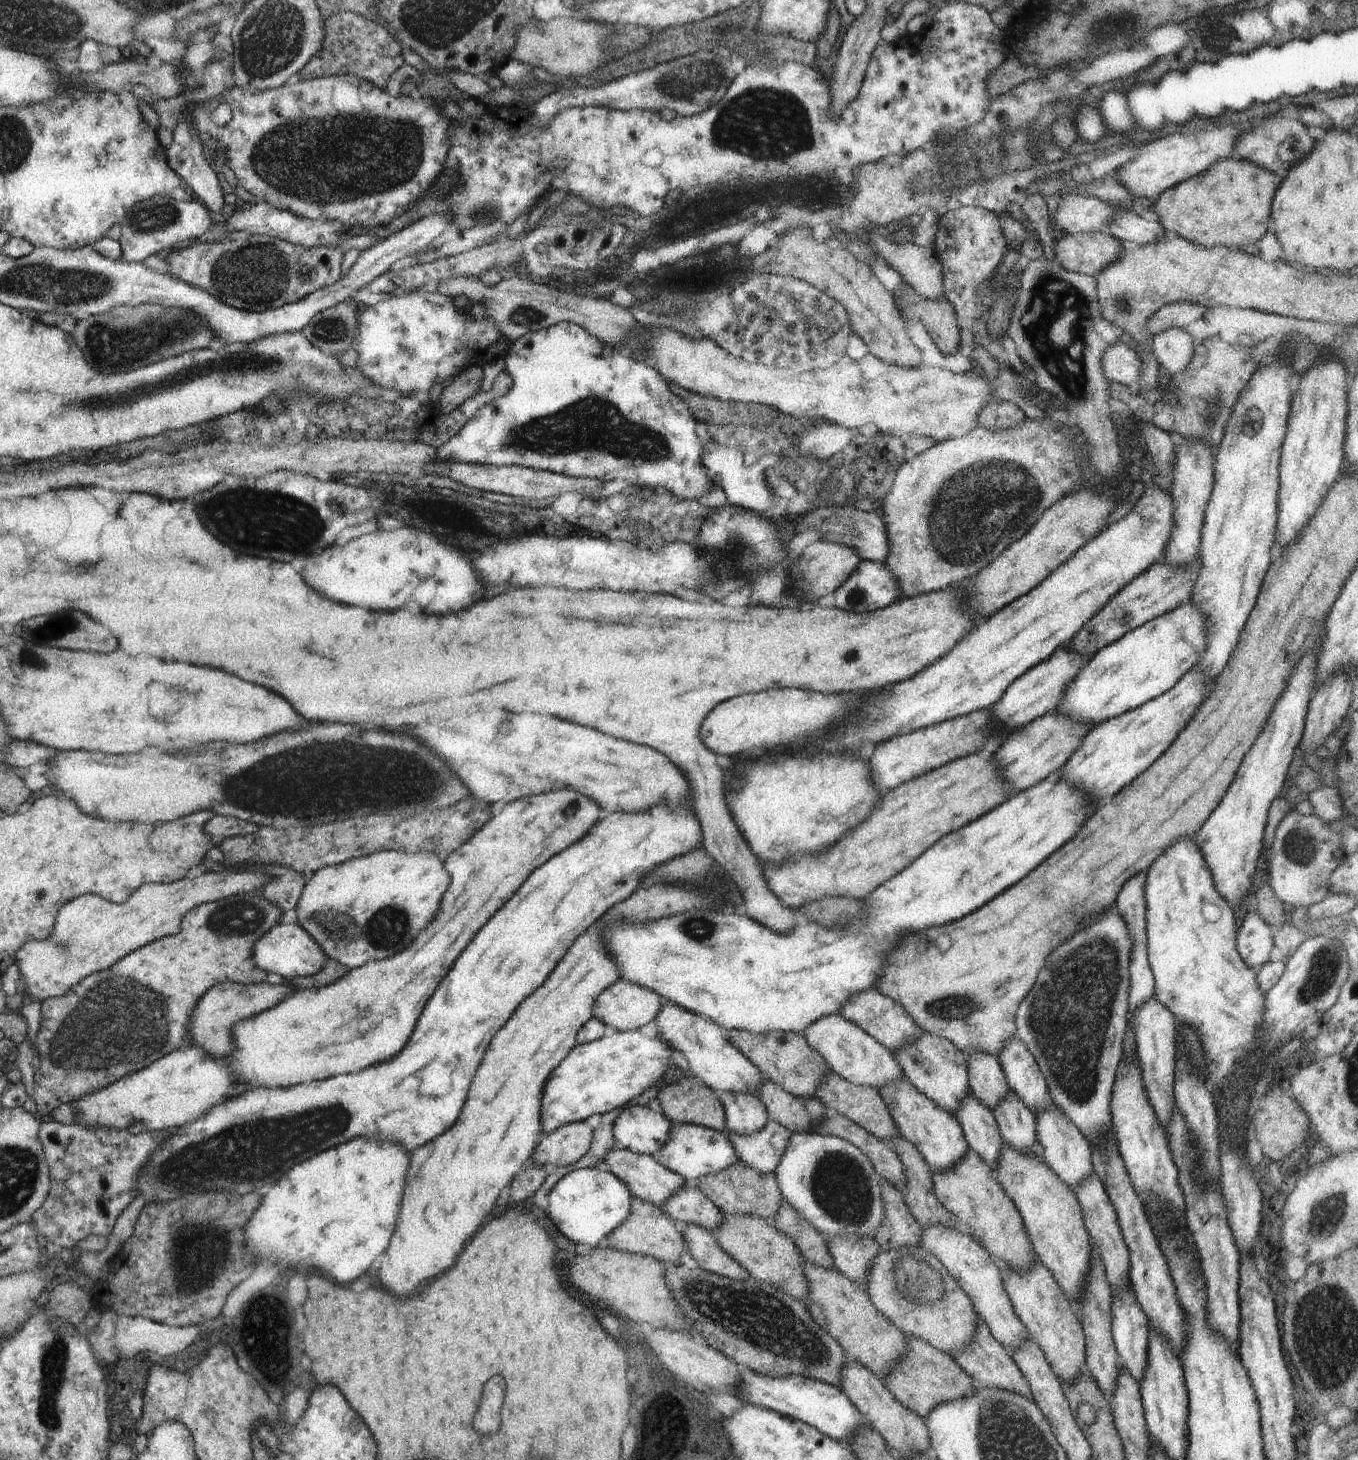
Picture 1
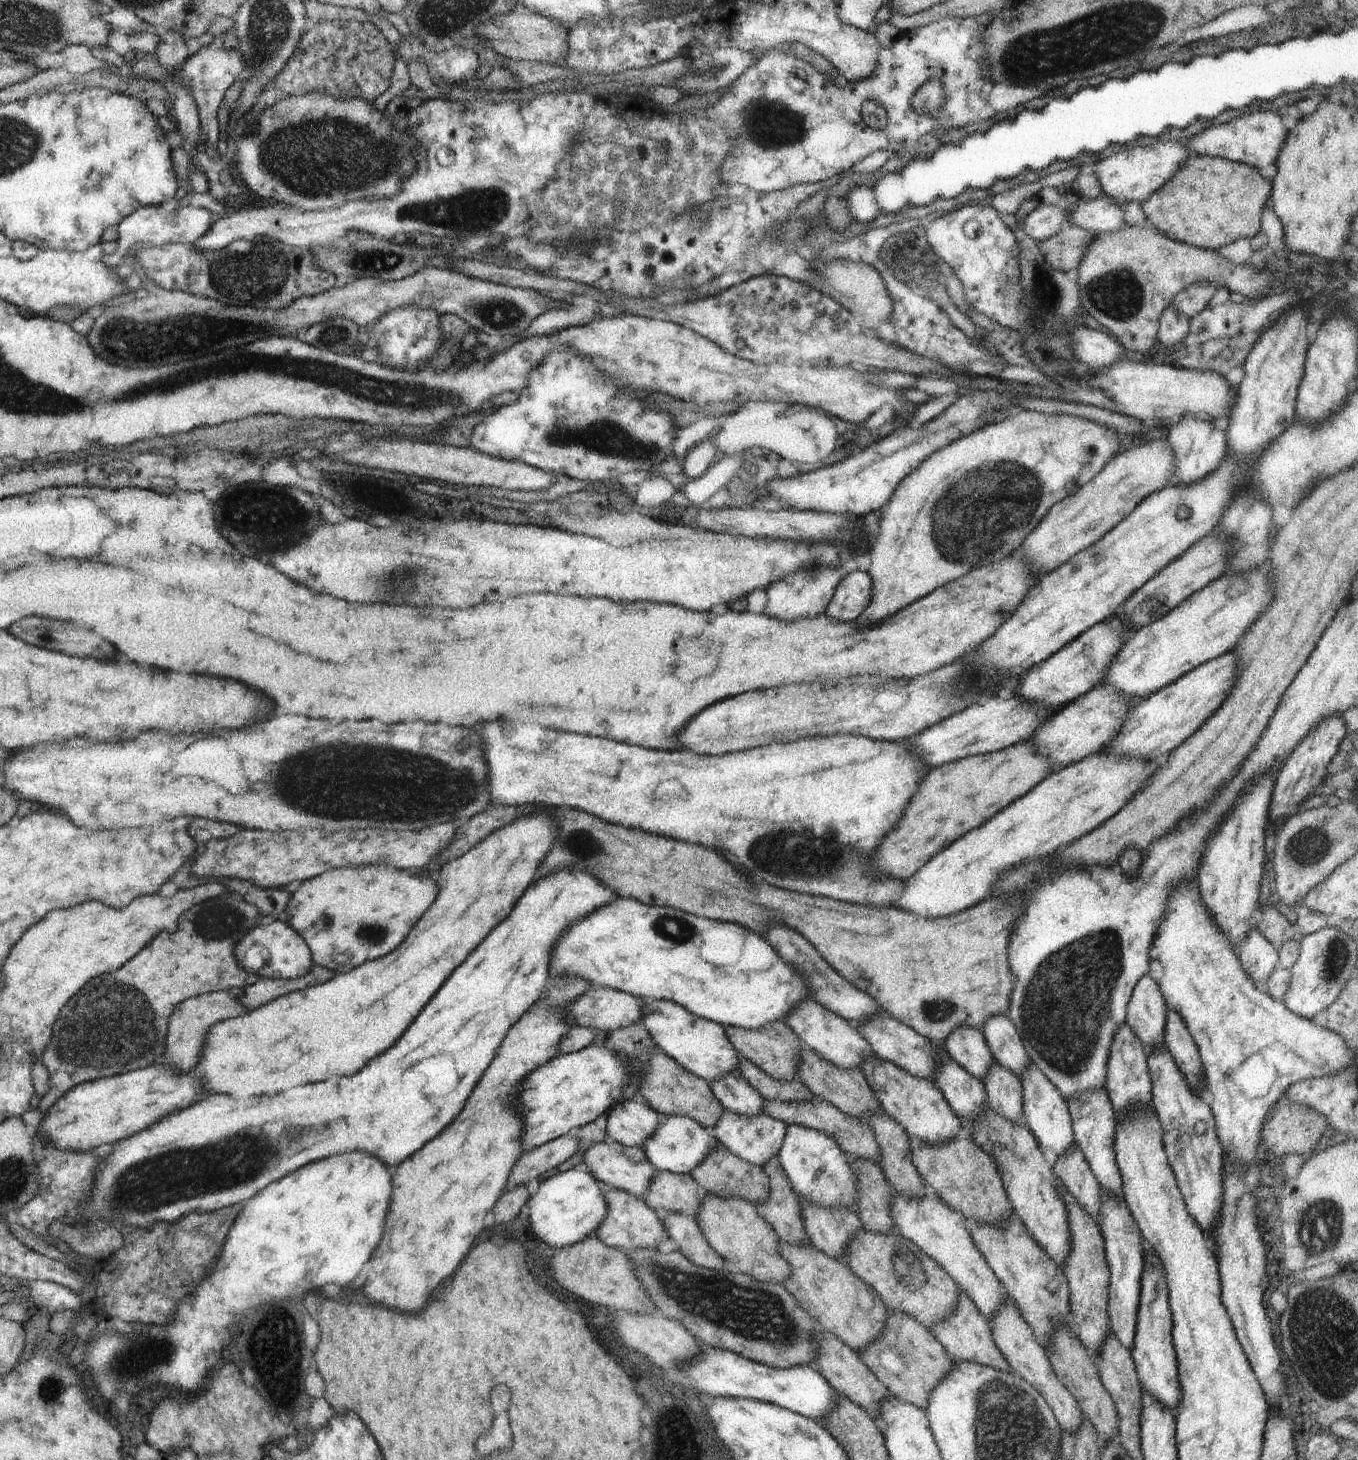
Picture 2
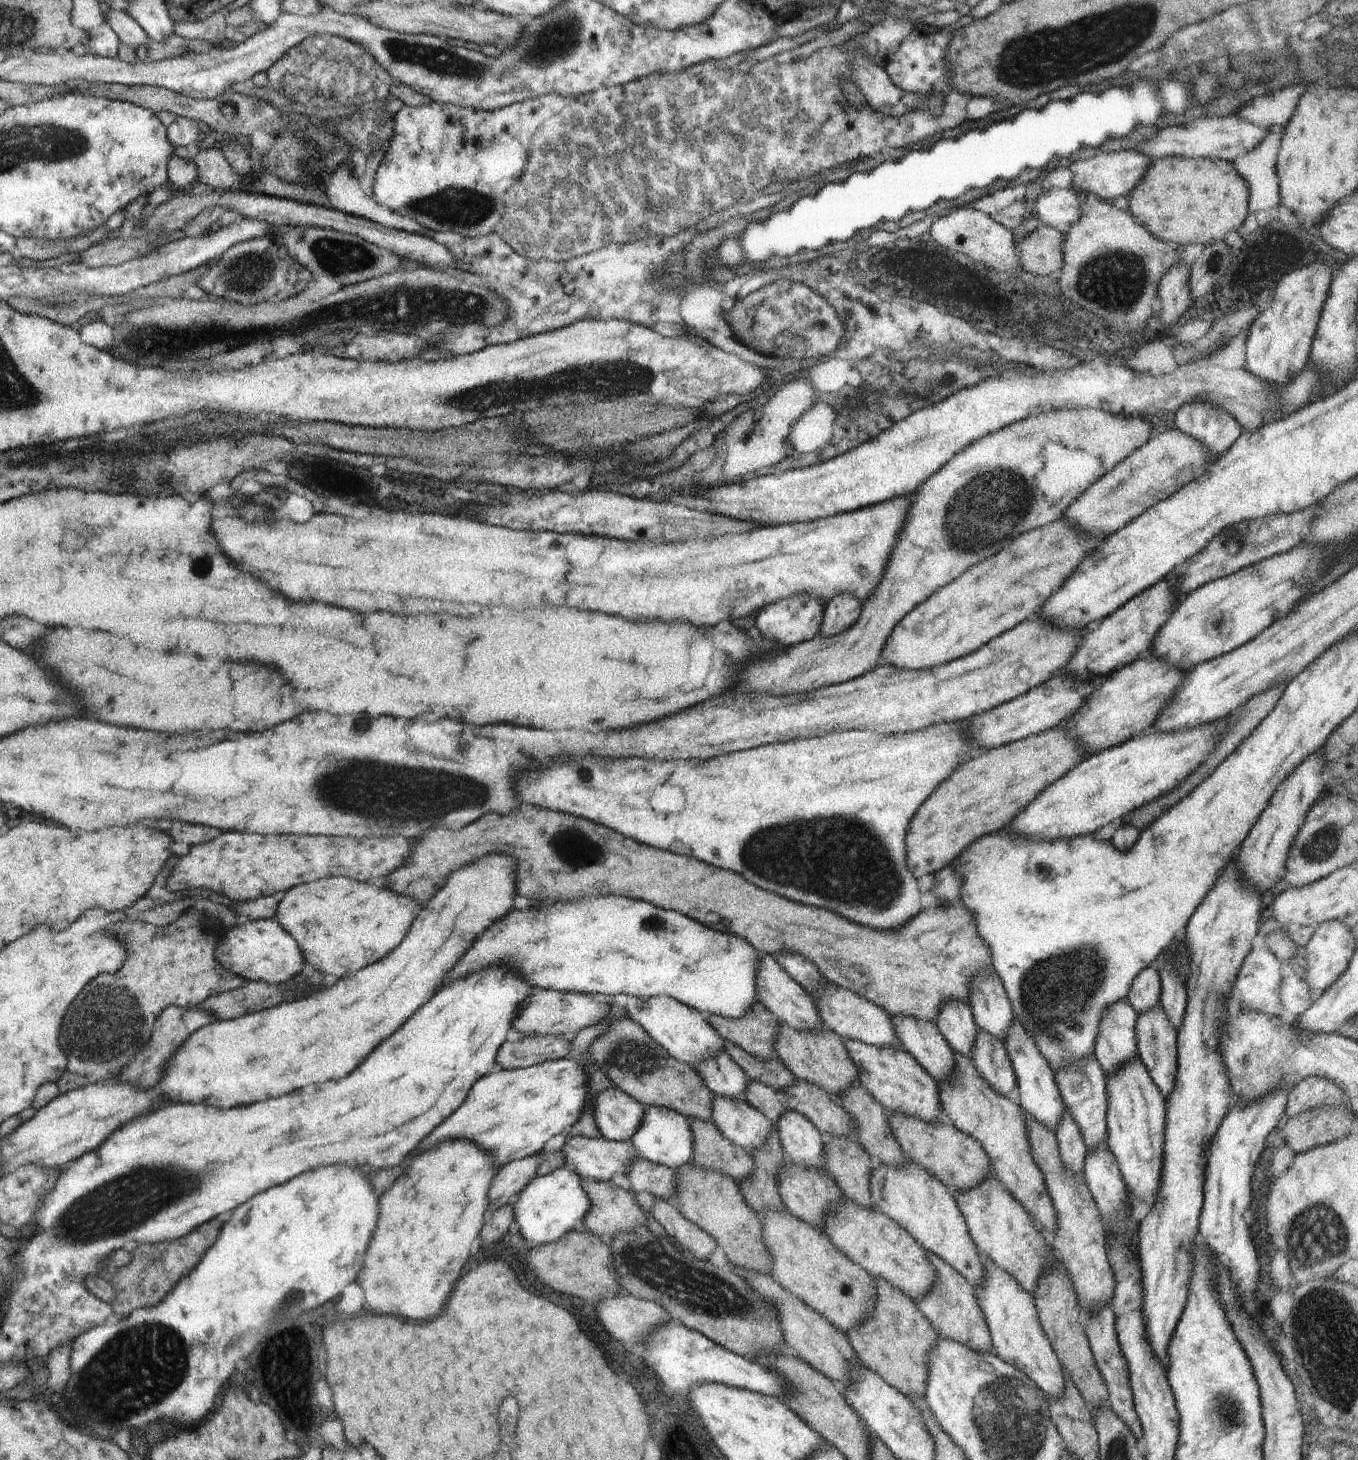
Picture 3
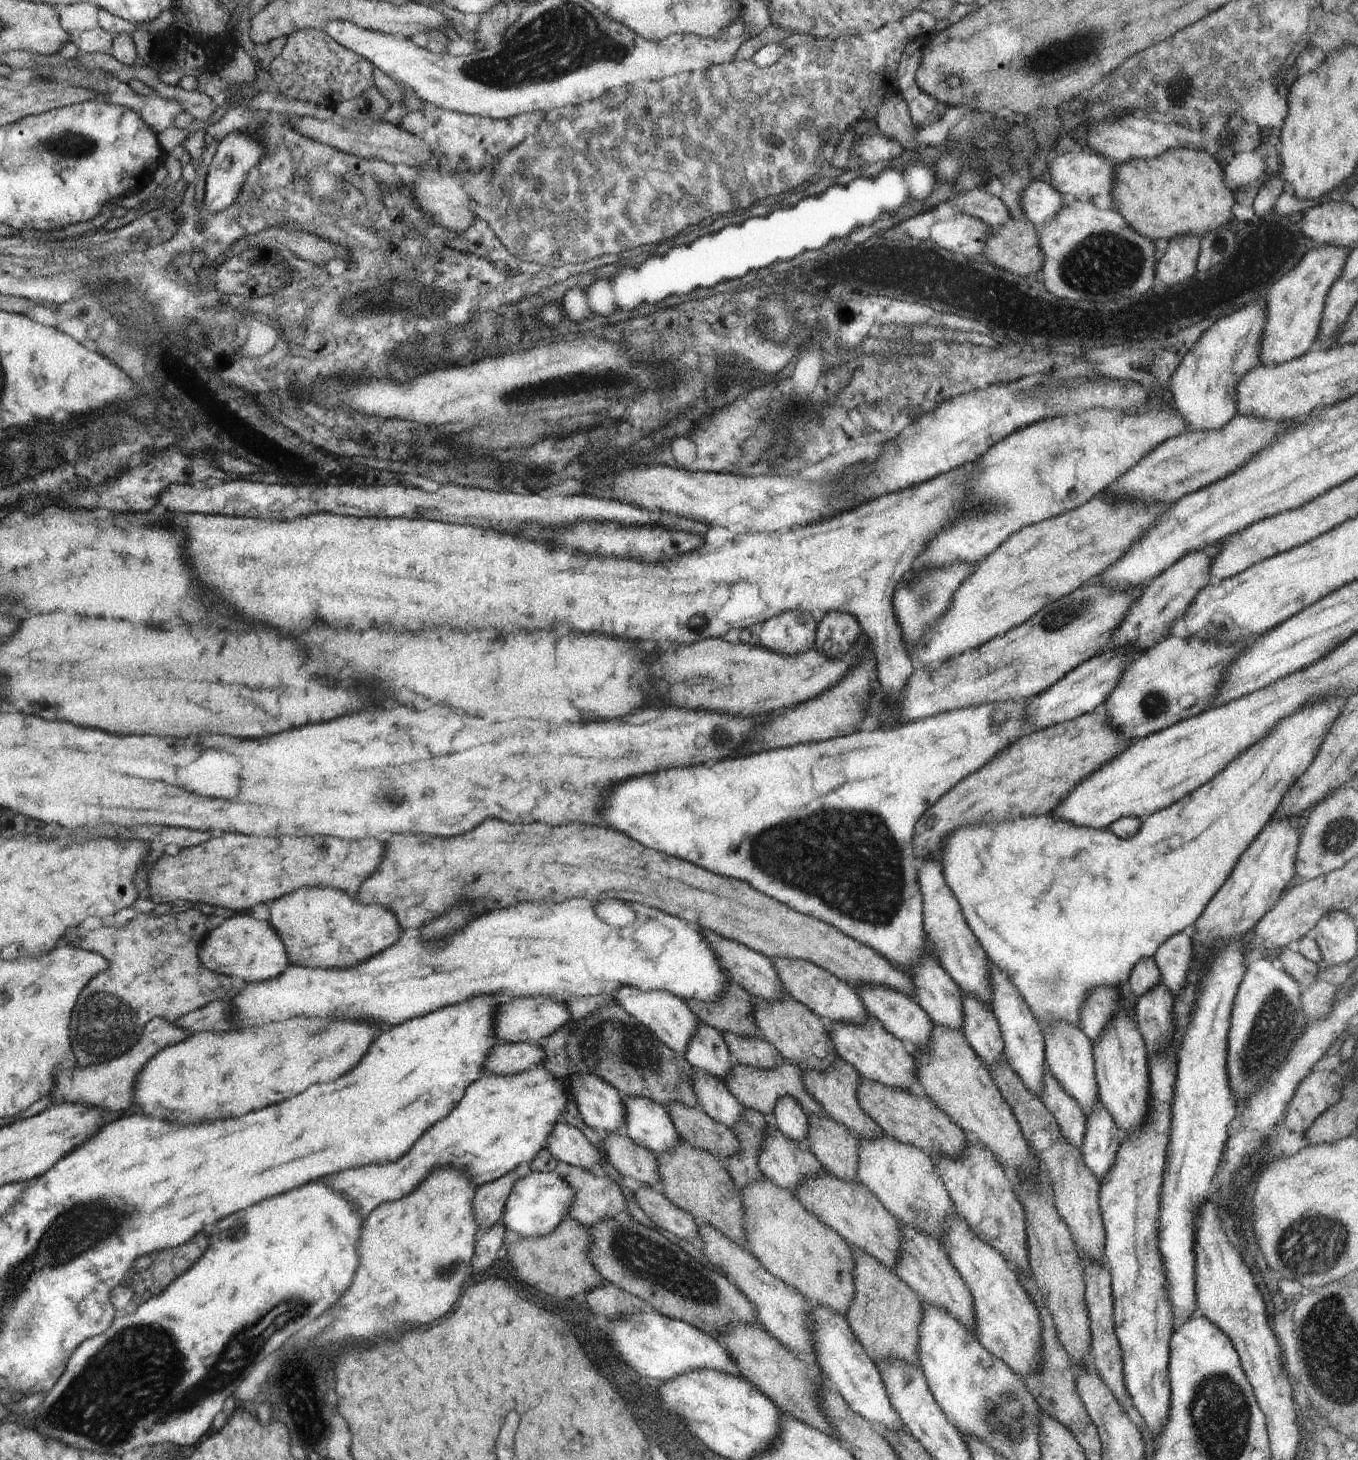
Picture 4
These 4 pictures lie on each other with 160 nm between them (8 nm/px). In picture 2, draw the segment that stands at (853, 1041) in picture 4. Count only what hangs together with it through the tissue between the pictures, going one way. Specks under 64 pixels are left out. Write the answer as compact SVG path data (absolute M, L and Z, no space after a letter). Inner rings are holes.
M875 1055L870 1060L864 1060L859 1070L875 1091L883 1111L902 1126L908 1136L919 1138L929 1145L937 1145L963 1135L959 1116L954 1114L942 1091L930 1079L910 1076L906 1070Z

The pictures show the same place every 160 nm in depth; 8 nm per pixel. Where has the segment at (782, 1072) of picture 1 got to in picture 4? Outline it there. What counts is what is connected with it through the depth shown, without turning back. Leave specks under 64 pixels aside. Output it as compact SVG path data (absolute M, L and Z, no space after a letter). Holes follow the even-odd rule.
M729 981L725 986L727 989L721 1000L704 1002L686 999L685 1003L699 1021L713 1026L721 1033L731 1032L748 1038L762 1036L753 1015L752 995L734 982Z

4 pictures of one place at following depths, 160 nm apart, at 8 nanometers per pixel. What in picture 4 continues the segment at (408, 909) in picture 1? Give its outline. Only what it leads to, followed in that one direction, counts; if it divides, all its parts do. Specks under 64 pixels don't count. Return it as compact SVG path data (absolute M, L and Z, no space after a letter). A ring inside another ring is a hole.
M328 887L298 889L272 902L268 922L284 943L291 964L301 967L344 968L344 964L354 964L358 960L370 958L374 952L392 946L400 934L396 918L382 906L364 906L347 892Z

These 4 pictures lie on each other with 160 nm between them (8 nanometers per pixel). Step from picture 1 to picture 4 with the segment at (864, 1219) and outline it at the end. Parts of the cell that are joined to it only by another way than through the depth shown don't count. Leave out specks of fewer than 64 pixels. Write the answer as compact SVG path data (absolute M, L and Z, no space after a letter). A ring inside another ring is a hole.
M782 1095L776 1101L771 1119L786 1138L806 1146L807 1115L803 1106L794 1097Z

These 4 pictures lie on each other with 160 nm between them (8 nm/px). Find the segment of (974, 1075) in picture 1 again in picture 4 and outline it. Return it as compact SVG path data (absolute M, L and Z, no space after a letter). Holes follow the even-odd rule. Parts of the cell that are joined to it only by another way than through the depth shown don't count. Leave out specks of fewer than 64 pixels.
M1033 697L964 707L963 709L941 712L917 721L902 723L902 725L892 729L864 727L852 734L827 741L802 743L801 745L777 749L776 751L762 751L761 753L744 755L734 759L723 759L722 761L638 776L638 778L621 782L611 789L611 794L605 801L605 807L601 815L606 826L628 834L630 838L634 838L636 842L640 842L648 848L654 848L658 852L681 858L717 875L747 882L757 891L784 903L792 910L836 927L846 936L875 950L893 967L904 971L911 977L912 999L917 1002L920 1008L924 1009L924 1012L928 1013L934 1023L960 1031L964 1018L961 990L940 966L940 963L934 957L931 957L925 949L923 894L918 882L918 862L912 846L915 824L920 816L928 810L928 807L936 804L952 786L956 786L962 778L966 778L980 770L984 764L991 761L998 753L1006 750L1022 734L1025 734L1029 724L1029 714L1026 706L1032 699Z

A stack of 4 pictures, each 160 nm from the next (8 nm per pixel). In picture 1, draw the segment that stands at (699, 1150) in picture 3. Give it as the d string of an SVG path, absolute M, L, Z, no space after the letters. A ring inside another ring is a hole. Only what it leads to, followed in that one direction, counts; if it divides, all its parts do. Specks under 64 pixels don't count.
M738 1160L716 1174L705 1174L695 1181L700 1192L709 1198L724 1214L742 1213L758 1215L763 1219L773 1220L783 1199L775 1174L759 1173L751 1166Z

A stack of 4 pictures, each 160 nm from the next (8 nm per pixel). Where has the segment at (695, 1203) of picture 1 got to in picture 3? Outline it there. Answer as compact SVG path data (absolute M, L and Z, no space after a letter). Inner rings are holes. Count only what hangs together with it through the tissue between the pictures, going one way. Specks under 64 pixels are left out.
M638 1156L629 1164L626 1175L630 1179L630 1184L632 1184L631 1191L634 1194L637 1192L650 1192L656 1198L667 1201L672 1195L675 1196L675 1172L676 1169L650 1162Z

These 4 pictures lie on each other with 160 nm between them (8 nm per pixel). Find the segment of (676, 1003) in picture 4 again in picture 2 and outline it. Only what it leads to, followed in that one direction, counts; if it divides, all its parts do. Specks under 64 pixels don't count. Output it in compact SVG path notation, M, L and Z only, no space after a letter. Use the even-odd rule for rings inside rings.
M640 997L644 1012L640 1025L650 1034L657 1047L691 1074L712 1082L726 1074L738 1071L739 1053L728 1041L722 1025L700 1018L682 1006L662 999L646 1000Z

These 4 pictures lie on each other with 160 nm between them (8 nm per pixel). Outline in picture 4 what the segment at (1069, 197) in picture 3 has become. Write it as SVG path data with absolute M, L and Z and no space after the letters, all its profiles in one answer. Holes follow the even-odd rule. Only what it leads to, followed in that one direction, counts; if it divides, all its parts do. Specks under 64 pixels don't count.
M1031 180L1020 193L1020 208L1023 217L1036 228L1042 228L1059 213L1063 196L1044 181Z

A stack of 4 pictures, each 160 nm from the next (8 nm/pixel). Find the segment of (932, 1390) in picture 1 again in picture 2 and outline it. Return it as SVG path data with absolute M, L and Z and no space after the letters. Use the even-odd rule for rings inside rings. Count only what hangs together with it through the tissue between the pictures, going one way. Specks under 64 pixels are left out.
M888 1310L881 1333L858 1352L861 1361L876 1375L890 1394L926 1410L929 1396L951 1369L953 1358L925 1326L901 1310Z

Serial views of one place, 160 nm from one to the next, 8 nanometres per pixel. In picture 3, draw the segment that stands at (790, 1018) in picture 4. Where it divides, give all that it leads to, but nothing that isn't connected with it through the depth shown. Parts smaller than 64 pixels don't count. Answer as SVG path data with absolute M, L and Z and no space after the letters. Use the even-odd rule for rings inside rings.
M780 1022L775 1034L774 1048L779 1060L792 1071L796 1080L814 1083L833 1098L851 1084L858 1083L858 1071L843 1045L842 1038L826 1027L799 1031Z

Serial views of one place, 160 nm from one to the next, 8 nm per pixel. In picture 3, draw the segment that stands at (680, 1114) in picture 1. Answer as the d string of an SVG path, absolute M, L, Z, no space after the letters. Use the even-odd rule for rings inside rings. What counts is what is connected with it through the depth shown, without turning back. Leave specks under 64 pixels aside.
M624 1016L610 1025L601 1036L598 1035L588 1047L596 1065L622 1092L649 1107L658 1105L675 1110L683 1116L703 1121L711 1120L711 1106L714 1094L692 1066L676 1060L662 1046L630 1017Z

